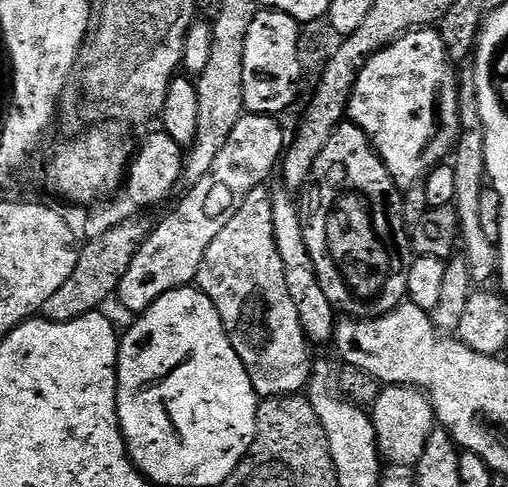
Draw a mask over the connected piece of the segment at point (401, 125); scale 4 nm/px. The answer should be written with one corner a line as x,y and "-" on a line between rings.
437,28
411,30
365,60
365,67
359,72
353,94
349,97
347,118
363,128
380,158
389,158
387,172
391,172
402,192
416,187
429,175
429,171
442,165
452,155
457,137
461,135
458,85
458,71

